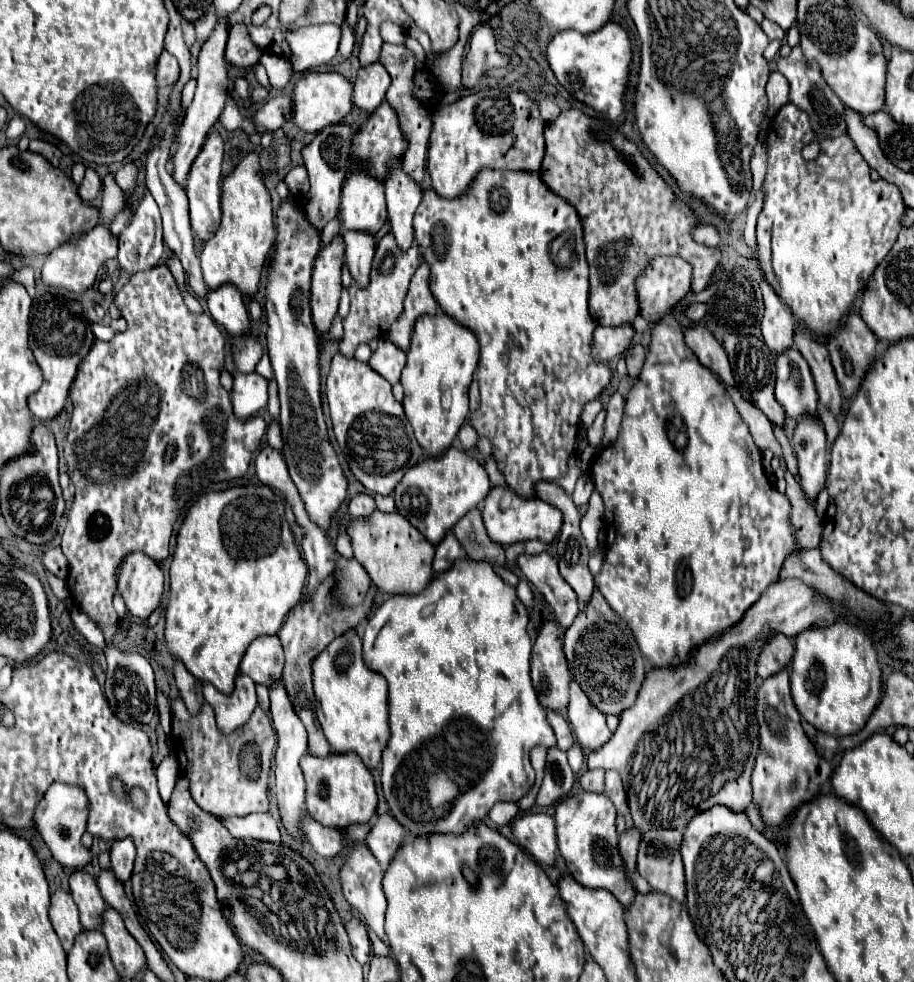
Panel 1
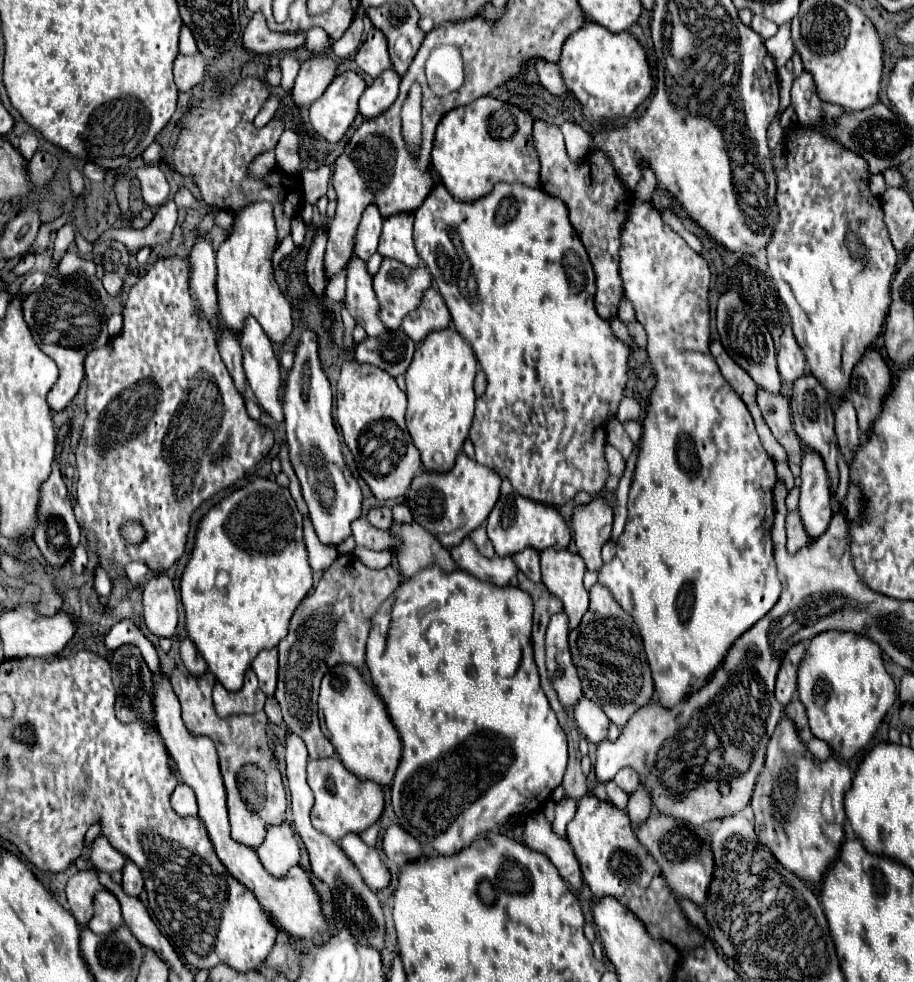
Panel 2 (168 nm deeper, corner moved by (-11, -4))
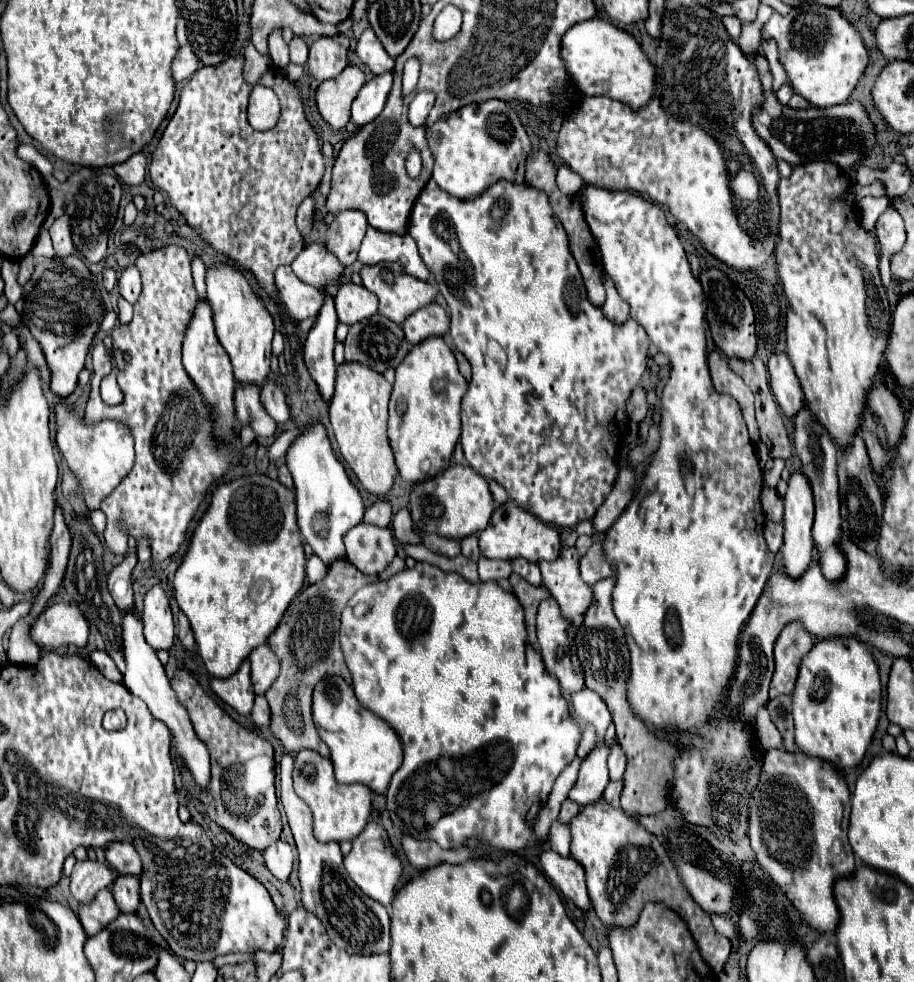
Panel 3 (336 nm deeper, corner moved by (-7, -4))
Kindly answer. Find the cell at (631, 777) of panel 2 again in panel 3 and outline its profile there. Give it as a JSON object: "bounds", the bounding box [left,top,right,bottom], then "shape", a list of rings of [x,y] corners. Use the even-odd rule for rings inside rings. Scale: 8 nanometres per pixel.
{"bounds":[608,744,626,780],"shape":[[[612,744],[612,754],[608,758],[608,768],[610,768],[610,778],[612,780],[622,780],[624,768],[626,768],[626,756],[618,744]]]}

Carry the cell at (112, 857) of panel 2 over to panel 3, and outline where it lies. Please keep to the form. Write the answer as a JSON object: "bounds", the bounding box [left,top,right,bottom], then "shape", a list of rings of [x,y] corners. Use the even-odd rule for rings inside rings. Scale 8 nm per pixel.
{"bounds":[106,842,142,876],"shape":[[[124,842],[108,844],[106,862],[118,874],[138,876],[142,872],[142,860],[140,860],[140,856],[138,856],[138,852],[134,850],[132,844],[124,844]]]}

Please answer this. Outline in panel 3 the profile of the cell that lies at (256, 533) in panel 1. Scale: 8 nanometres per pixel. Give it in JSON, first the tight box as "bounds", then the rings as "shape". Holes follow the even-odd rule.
{"bounds":[174,474,306,680],"shape":[[[262,474],[220,484],[212,494],[212,502],[196,526],[190,548],[174,576],[174,596],[180,610],[192,624],[196,646],[206,670],[220,680],[232,676],[254,646],[268,642],[268,636],[278,628],[288,604],[304,588],[304,582],[306,554],[302,548],[300,530],[296,528],[294,492],[284,488],[278,480]],[[260,582],[266,584],[266,590],[254,598],[252,588]]]}

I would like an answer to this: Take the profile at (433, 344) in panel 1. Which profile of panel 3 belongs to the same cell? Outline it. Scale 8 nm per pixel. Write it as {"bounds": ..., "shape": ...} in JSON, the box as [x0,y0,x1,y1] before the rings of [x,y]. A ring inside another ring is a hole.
{"bounds":[388,336,468,483],"shape":[[[432,336],[416,344],[396,368],[396,382],[390,398],[388,438],[400,476],[407,483],[432,478],[450,466],[454,446],[460,440],[460,404],[466,390],[468,382],[460,374],[456,356],[442,336]]]}

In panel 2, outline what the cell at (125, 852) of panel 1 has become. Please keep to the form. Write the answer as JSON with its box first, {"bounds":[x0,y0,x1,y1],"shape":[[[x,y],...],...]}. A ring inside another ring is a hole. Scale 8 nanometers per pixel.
{"bounds":[122,860,144,898],"shape":[[[128,860],[128,864],[124,866],[122,870],[124,878],[122,878],[122,890],[128,894],[128,896],[134,896],[138,898],[142,888],[144,888],[144,878],[142,878],[142,872],[136,868],[136,864],[132,860]]]}

